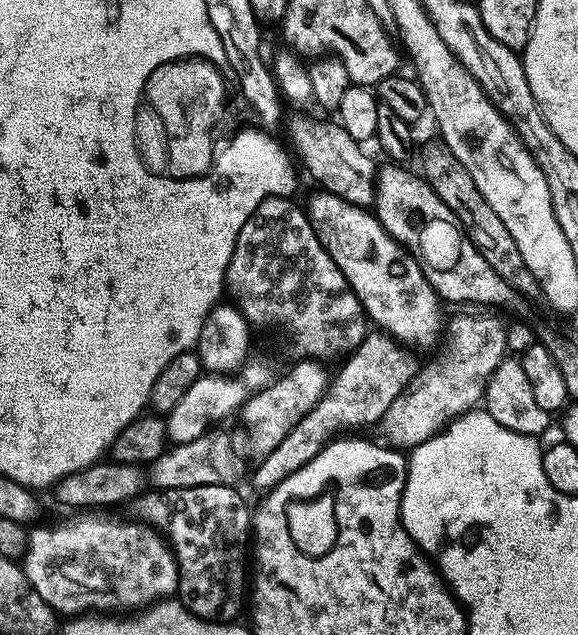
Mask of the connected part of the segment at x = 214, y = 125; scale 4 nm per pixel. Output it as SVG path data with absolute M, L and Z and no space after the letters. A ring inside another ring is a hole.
M207 62L167 64L153 74L145 105L149 110L159 112L165 142L173 152L171 174L174 179L185 180L194 172L210 172L217 153L229 143L229 132L223 129L227 124L229 96L221 96L217 70L209 68Z

